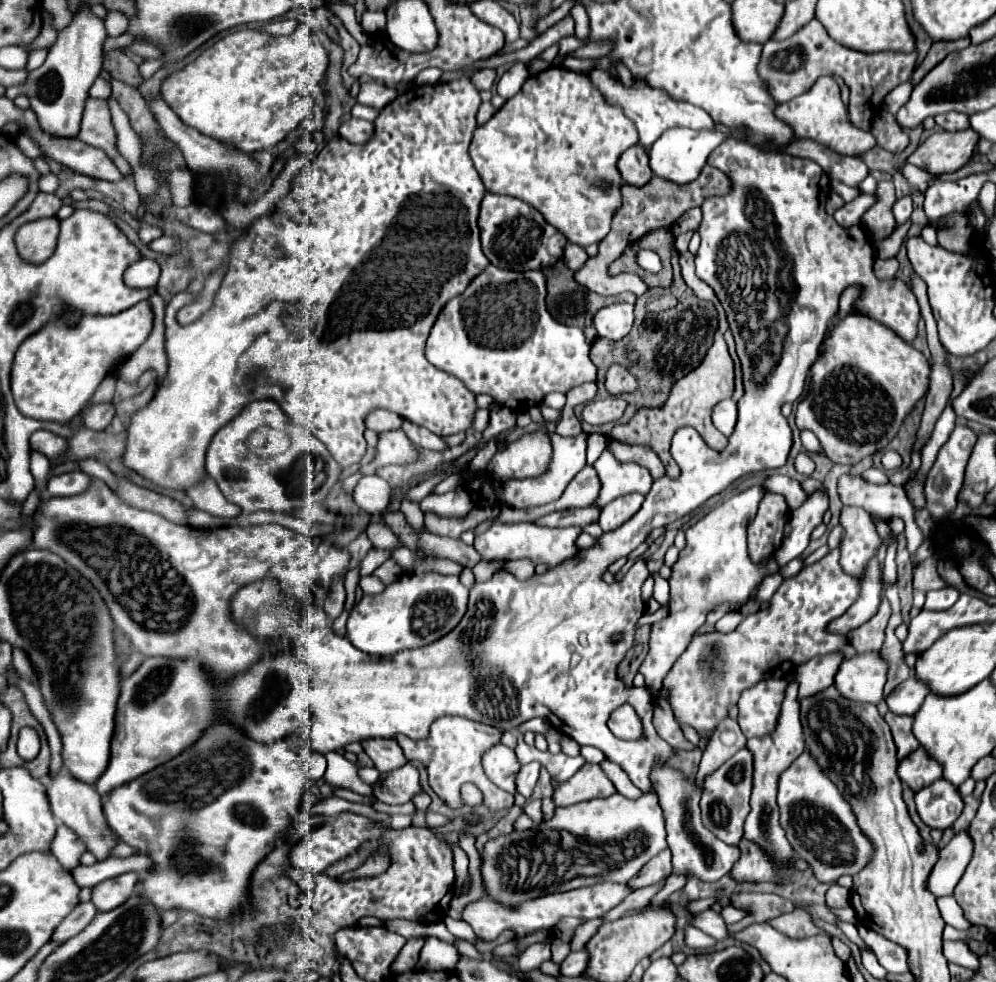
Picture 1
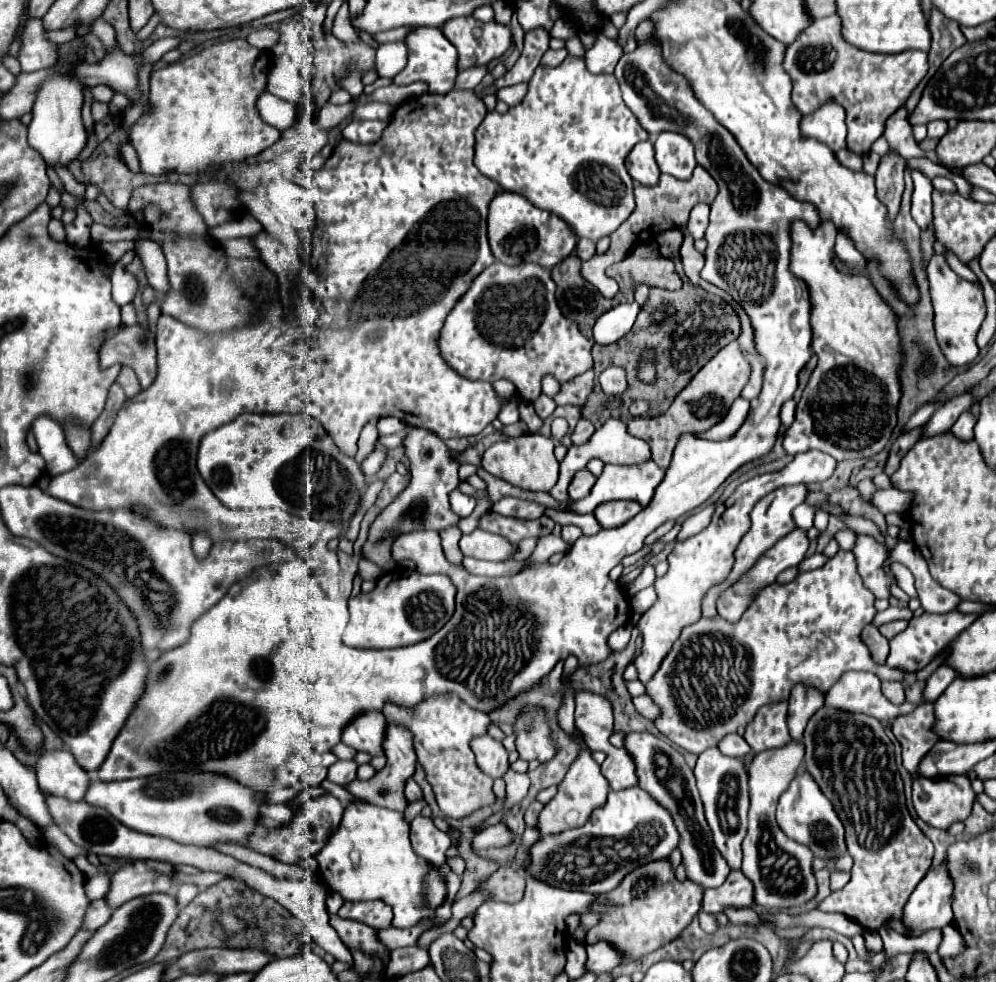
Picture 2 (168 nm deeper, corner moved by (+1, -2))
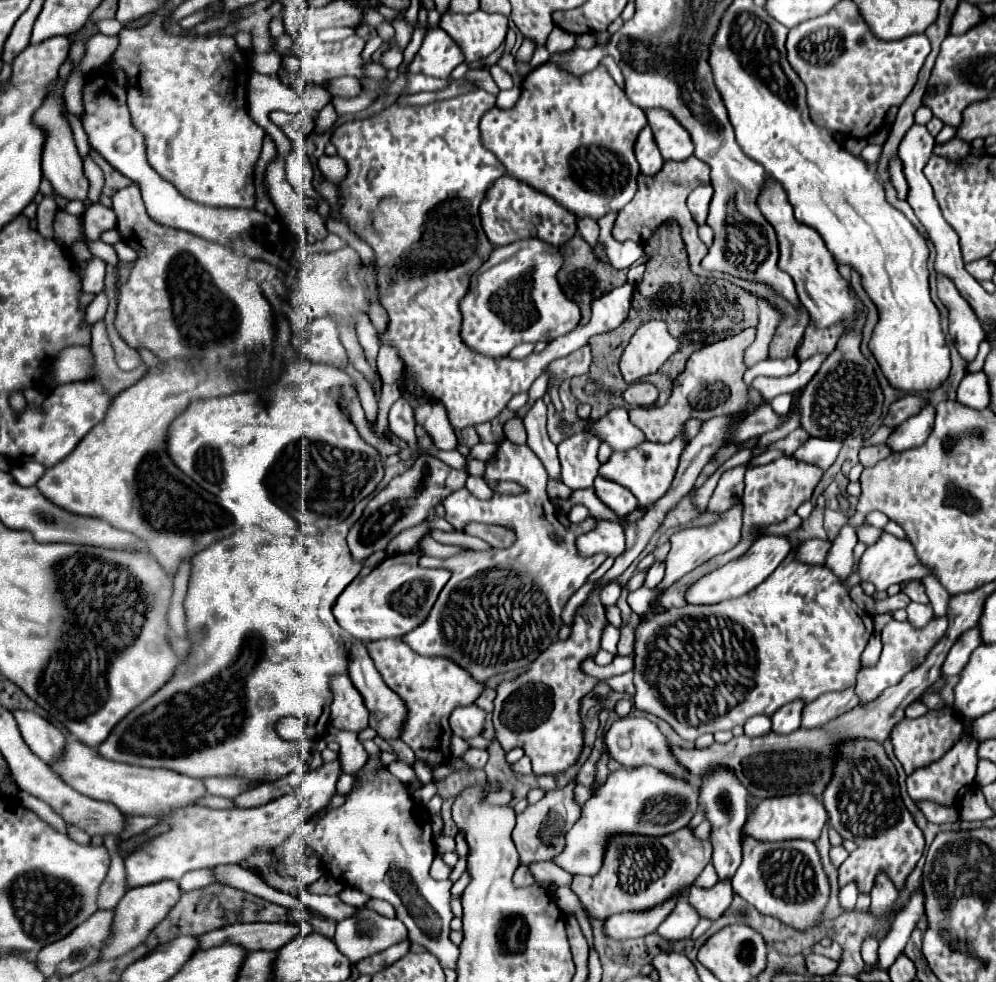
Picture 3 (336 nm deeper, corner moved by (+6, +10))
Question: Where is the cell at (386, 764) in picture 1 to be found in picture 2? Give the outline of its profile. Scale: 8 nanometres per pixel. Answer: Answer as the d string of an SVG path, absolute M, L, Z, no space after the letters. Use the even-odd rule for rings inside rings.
M361 712L351 724L341 732L341 742L371 756L383 754L383 736L385 736L385 716L381 712Z

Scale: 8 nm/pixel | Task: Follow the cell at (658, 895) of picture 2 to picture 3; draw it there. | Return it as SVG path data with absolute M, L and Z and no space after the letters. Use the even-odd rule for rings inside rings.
M688 828L676 830L670 836L616 836L608 844L608 852L604 856L604 864L598 876L574 876L570 888L578 894L584 904L584 910L592 920L604 920L616 912L642 912L644 908L654 908L656 904L664 904L664 900L672 900L672 896L682 896L690 886L694 886L696 878L710 862L712 844L708 840L700 842Z

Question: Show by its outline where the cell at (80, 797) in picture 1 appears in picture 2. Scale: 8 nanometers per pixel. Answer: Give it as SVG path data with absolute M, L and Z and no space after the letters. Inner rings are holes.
M45 750L37 764L37 782L43 792L65 796L67 800L83 800L89 774L77 764L69 750Z

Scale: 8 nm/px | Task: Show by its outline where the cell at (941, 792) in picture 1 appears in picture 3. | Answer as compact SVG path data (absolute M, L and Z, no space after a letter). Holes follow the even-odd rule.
M960 740L956 742L948 752L946 756L942 756L940 760L932 762L930 766L924 766L924 768L918 768L914 770L906 784L908 784L908 794L912 800L916 802L922 802L922 800L932 800L934 804L944 804L944 806L956 806L956 802L974 786L974 778L976 778L976 748L978 748L978 742L972 742L972 740Z

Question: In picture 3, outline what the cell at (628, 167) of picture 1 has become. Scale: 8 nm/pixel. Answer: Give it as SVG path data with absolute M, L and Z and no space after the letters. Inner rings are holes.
M646 126L646 128L640 132L640 136L636 138L634 152L636 152L636 160L638 160L638 164L640 164L640 172L642 172L642 174L652 176L652 174L660 172L664 160L662 160L662 156L660 156L660 150L658 150L658 146L656 146L656 142L654 142L652 132L650 132L648 126Z

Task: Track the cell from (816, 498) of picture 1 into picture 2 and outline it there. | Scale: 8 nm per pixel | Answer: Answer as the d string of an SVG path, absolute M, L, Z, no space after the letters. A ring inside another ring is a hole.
M795 528L789 536L785 536L785 538L779 540L773 548L769 548L769 550L757 560L757 564L753 564L753 568L751 568L749 572L745 572L733 586L729 586L725 592L721 592L721 596L717 598L717 614L723 616L723 618L729 620L729 622L737 622L737 618L749 608L749 604L753 602L753 598L755 598L765 586L773 584L775 578L777 578L783 570L787 570L787 568L791 568L791 566L797 566L797 564L805 558L807 548L809 548L809 540L807 540L807 536L805 536L805 530Z

